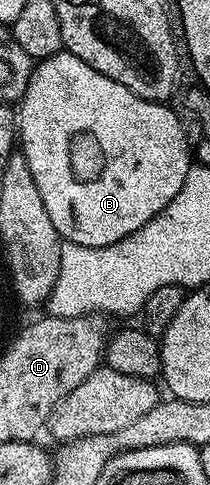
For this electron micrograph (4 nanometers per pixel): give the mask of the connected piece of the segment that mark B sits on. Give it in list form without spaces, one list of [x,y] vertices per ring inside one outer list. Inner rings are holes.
[[[67,50],[46,57],[33,67],[28,89],[18,102],[18,148],[26,158],[26,166],[30,166],[34,186],[38,186],[38,194],[42,194],[42,206],[46,206],[46,214],[50,214],[50,222],[54,222],[54,230],[58,230],[61,241],[91,248],[117,244],[122,238],[142,230],[142,226],[146,226],[146,222],[154,219],[174,198],[174,194],[182,190],[182,182],[186,182],[186,174],[194,164],[188,136],[182,130],[175,112],[167,103],[143,100],[138,94],[122,86],[122,82],[94,70],[94,66],[82,62],[82,58],[70,54]]]

